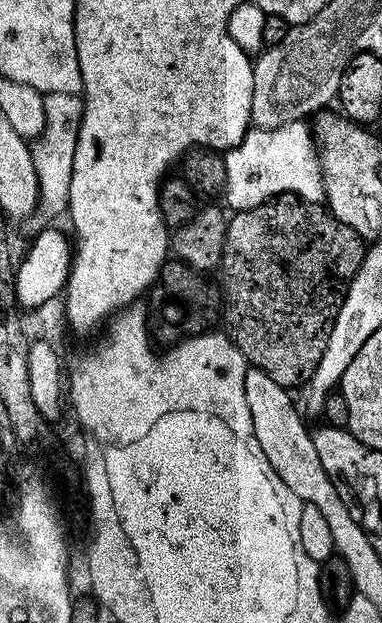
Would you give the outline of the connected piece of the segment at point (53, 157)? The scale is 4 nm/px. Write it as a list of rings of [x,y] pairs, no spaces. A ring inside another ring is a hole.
[[[49,94],[44,99],[44,111],[48,114],[48,122],[44,126],[39,138],[35,139],[31,147],[34,168],[40,185],[40,200],[38,203],[39,213],[52,218],[55,214],[63,215],[68,208],[68,193],[70,192],[70,176],[74,168],[74,148],[76,137],[80,131],[80,115],[84,112],[84,103],[74,94]]]

